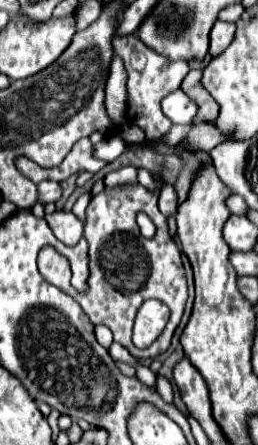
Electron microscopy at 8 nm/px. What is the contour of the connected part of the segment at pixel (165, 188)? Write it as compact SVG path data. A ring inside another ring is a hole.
M164 183L160 187L160 197L158 197L158 207L160 211L168 217L168 215L174 215L176 213L176 207L178 207L178 199L176 199L176 191L170 183Z

